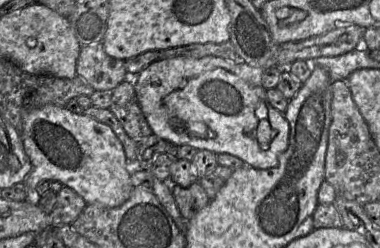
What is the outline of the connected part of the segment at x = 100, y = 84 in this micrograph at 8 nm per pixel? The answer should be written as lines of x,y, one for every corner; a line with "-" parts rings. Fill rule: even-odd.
102,43
81,46
76,73
95,91
112,91
130,77
125,60
107,55

